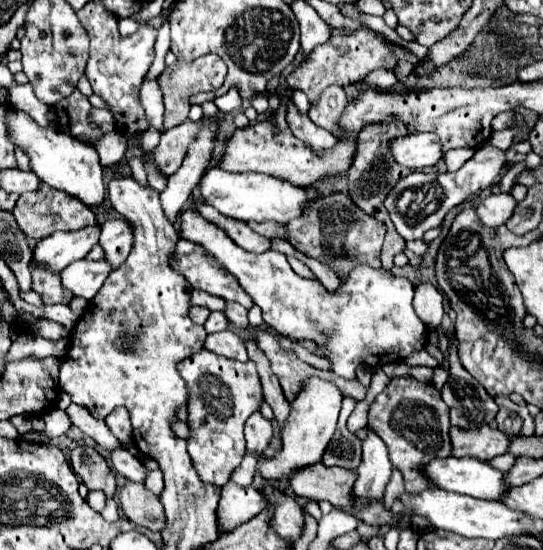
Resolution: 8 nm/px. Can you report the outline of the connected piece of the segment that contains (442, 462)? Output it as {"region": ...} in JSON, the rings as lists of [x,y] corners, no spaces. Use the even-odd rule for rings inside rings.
{"region":[[[476,457],[434,459],[434,463],[426,467],[426,475],[430,475],[430,481],[440,489],[476,499],[502,501],[510,491],[504,473]]]}

